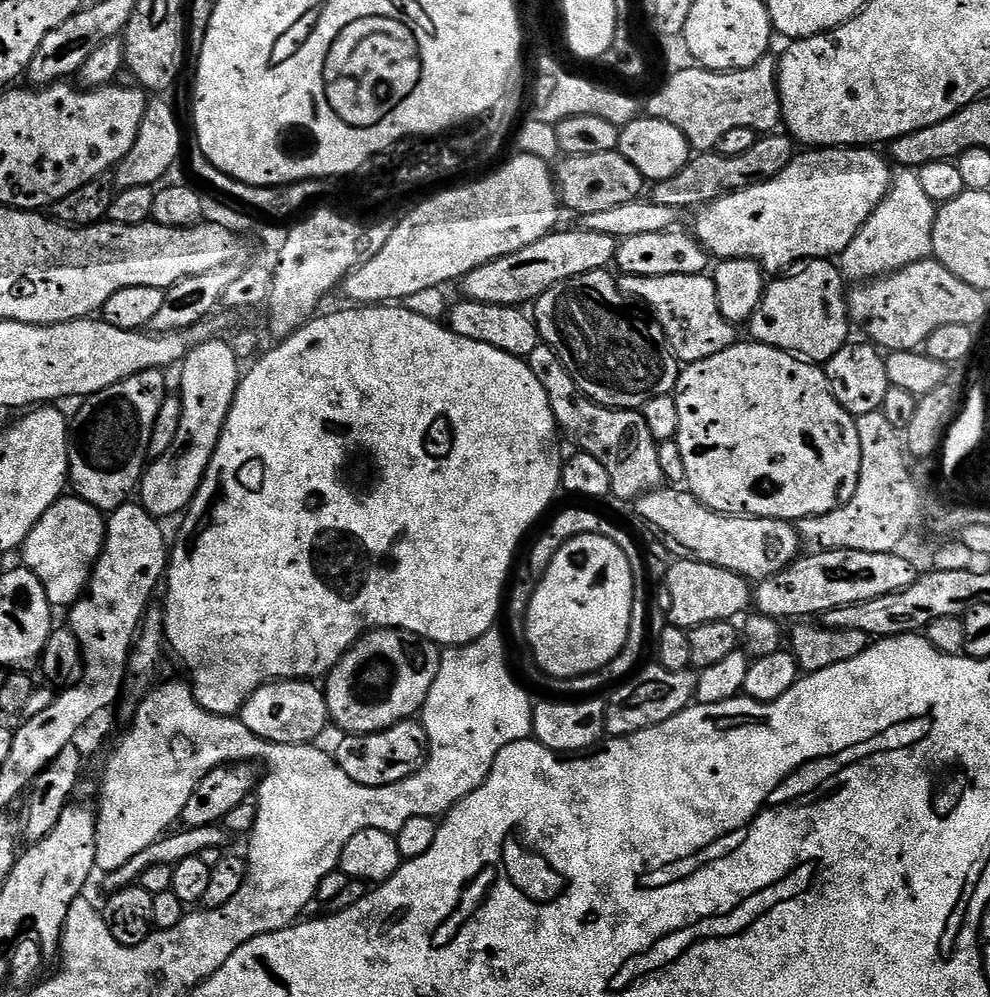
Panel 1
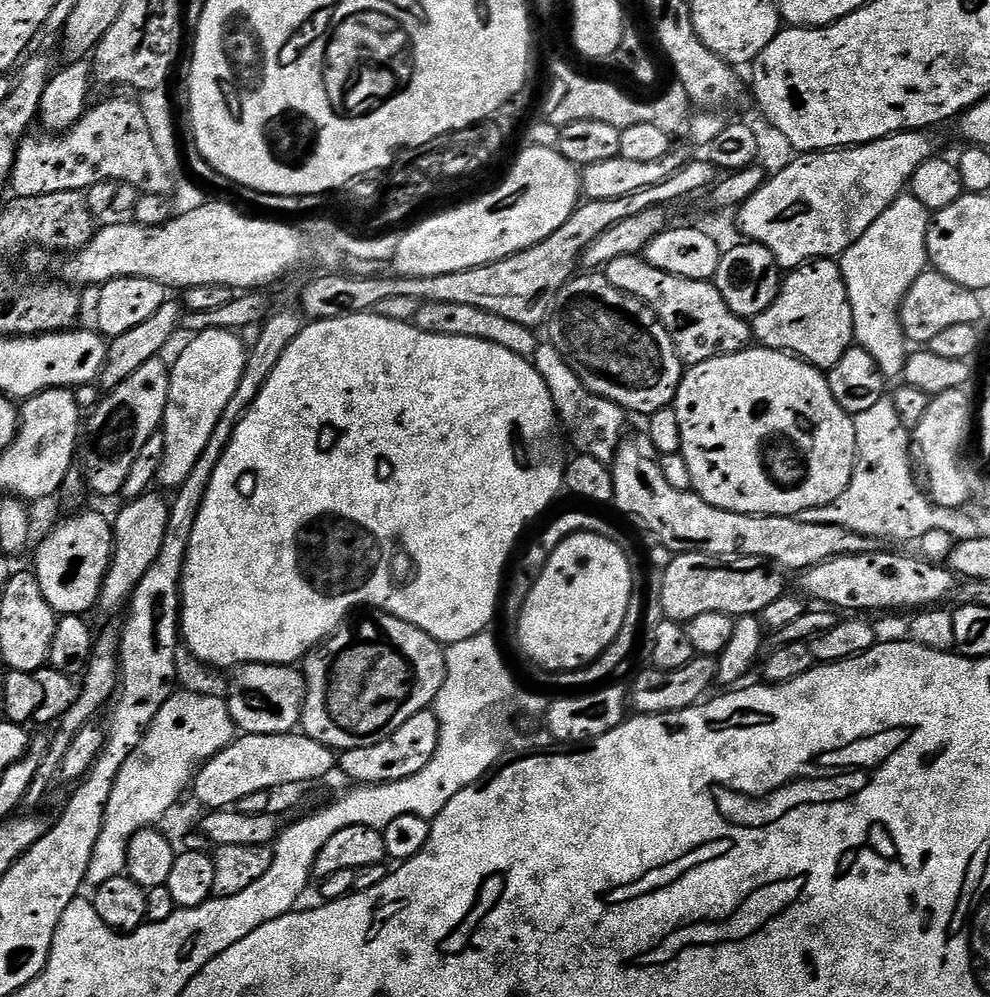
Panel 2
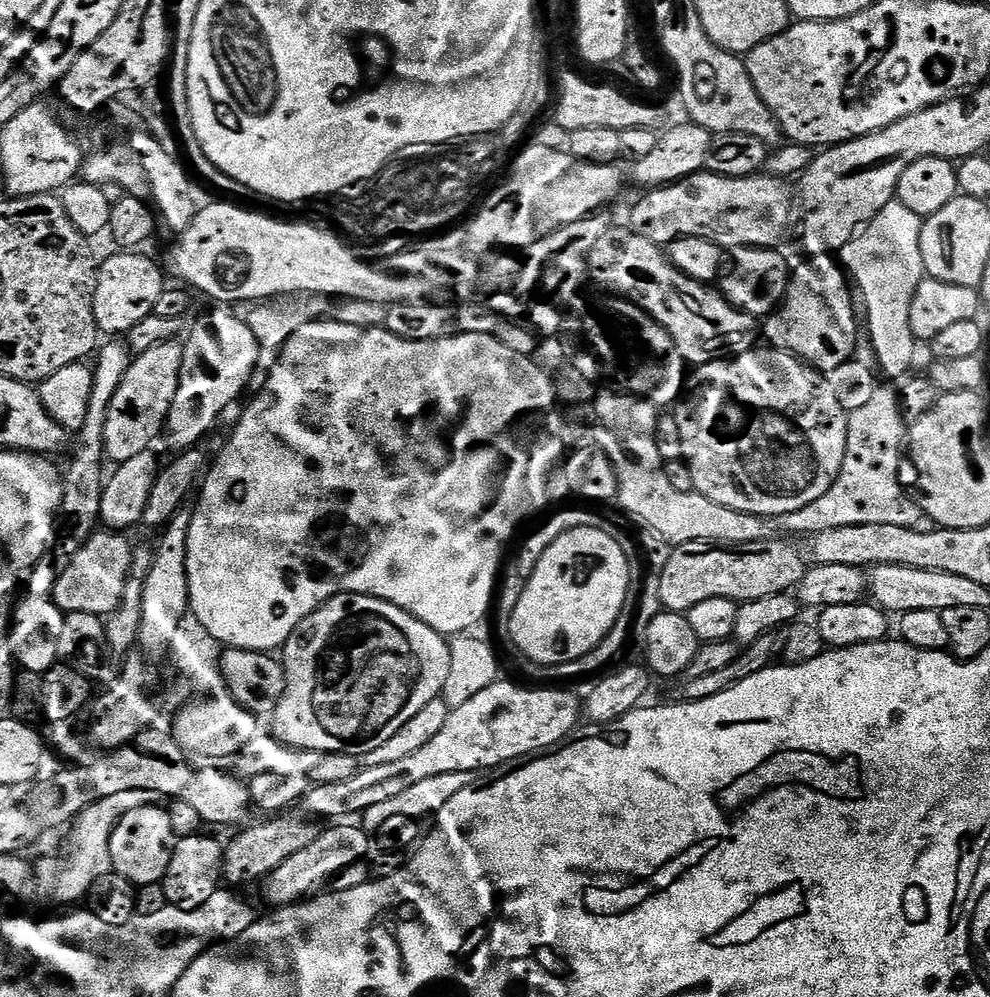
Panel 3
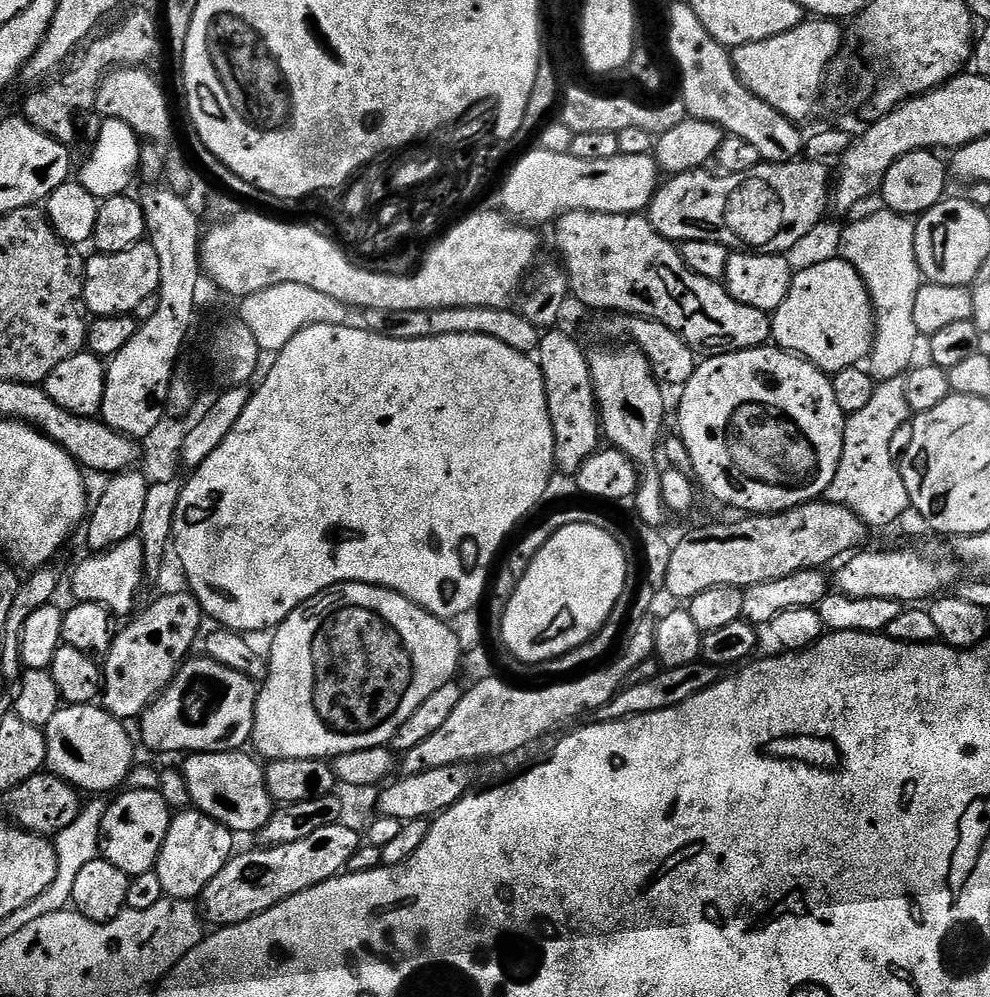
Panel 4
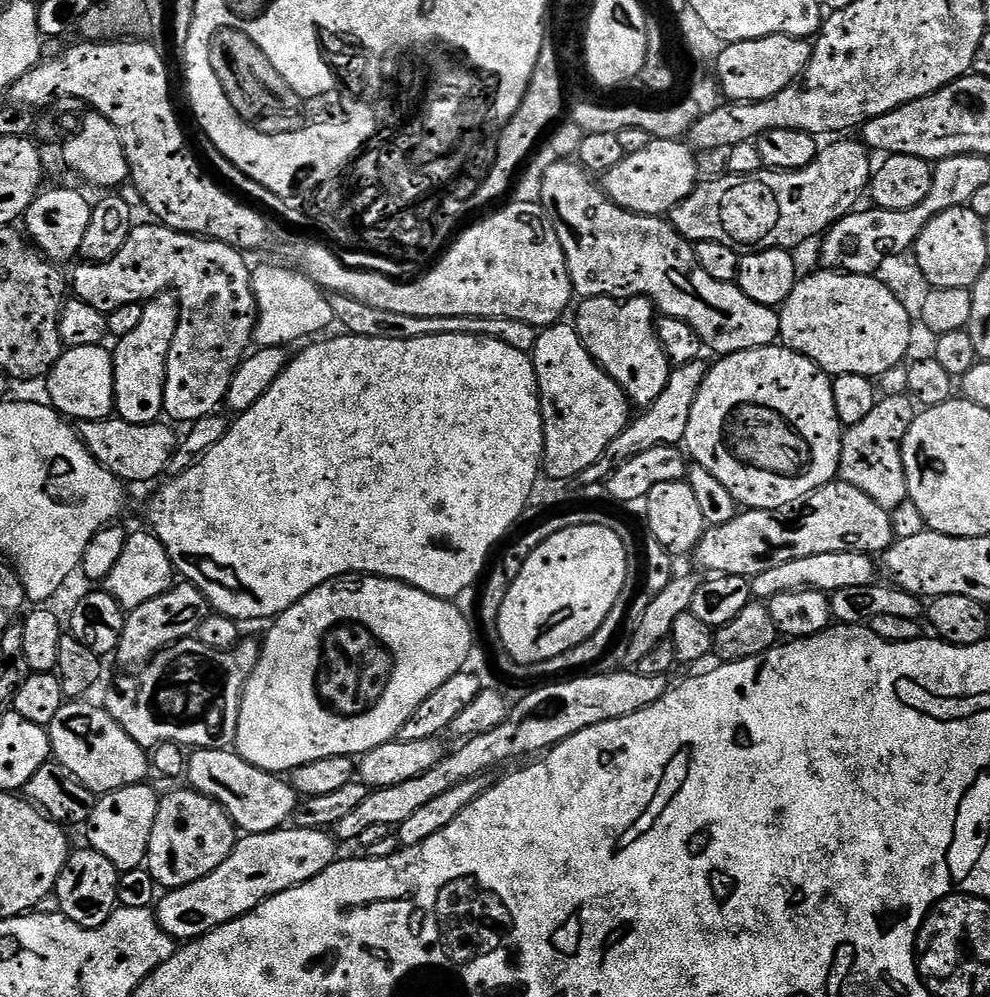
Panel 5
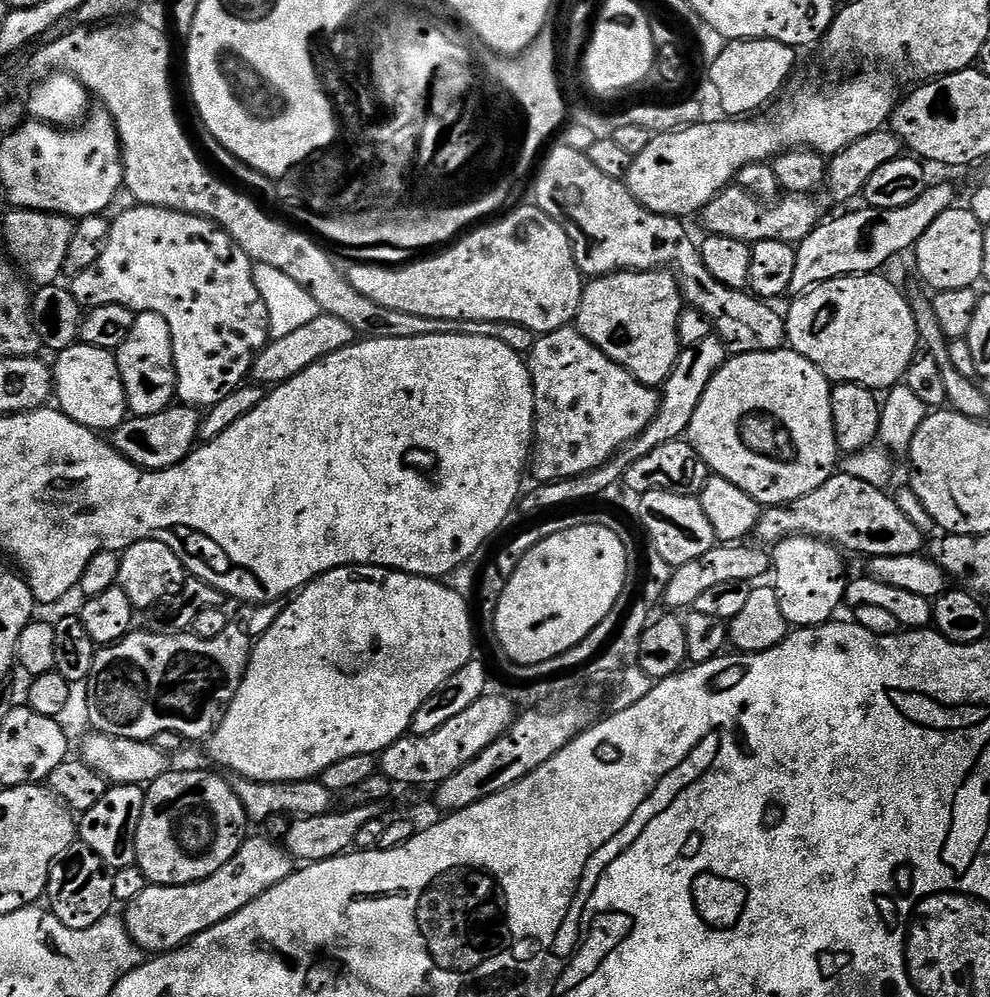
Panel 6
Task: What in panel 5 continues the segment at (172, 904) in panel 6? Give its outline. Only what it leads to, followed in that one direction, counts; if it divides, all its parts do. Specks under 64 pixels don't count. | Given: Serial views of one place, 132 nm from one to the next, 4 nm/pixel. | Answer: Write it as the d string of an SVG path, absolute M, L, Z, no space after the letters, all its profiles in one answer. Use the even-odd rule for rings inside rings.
M285 826L266 834L241 835L237 839L234 850L226 858L226 862L218 866L218 870L214 870L198 882L190 882L190 886L173 888L161 895L154 908L156 921L160 923L160 928L166 930L166 934L170 934L177 942L195 940L196 937L213 932L215 928L220 928L223 924L229 924L231 920L242 918L247 912L253 912L262 902L294 886L310 882L310 878L322 874L322 870L336 863L338 859L336 847L338 847L338 841L335 835L322 828L306 830L295 826Z

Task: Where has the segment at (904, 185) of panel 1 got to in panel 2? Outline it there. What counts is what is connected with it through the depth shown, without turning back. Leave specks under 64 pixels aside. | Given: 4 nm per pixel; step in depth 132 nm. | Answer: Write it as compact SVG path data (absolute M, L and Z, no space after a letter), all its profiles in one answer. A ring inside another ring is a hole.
M901 194L838 260L854 314L855 343L878 362L878 370L885 378L903 377L910 355L910 344L900 324L900 307L910 286L929 267L929 223L928 208L911 194Z

